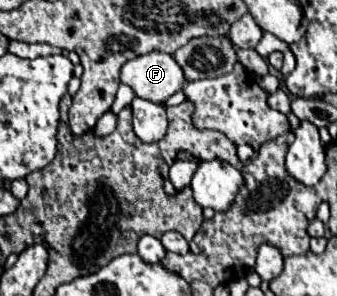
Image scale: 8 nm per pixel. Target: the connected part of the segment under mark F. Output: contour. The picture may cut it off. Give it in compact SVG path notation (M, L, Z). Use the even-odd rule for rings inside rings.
M151 52L123 64L121 82L139 98L163 104L169 96L183 88L185 78L181 66L171 54Z

